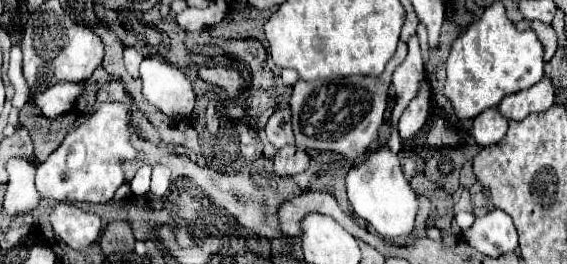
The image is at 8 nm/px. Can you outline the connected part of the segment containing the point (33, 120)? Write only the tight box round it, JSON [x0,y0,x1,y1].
[20,102,76,162]

